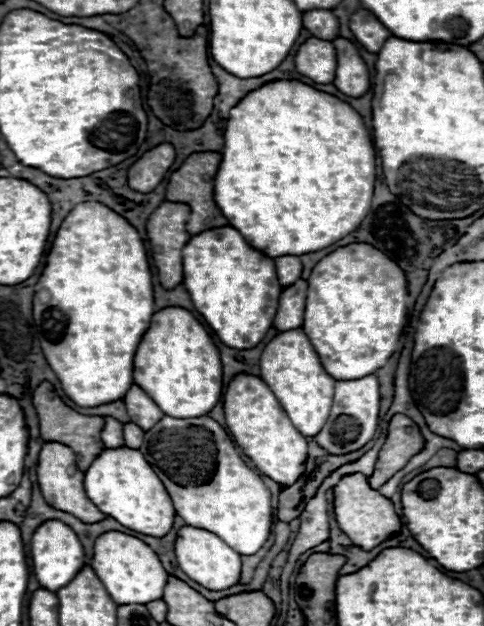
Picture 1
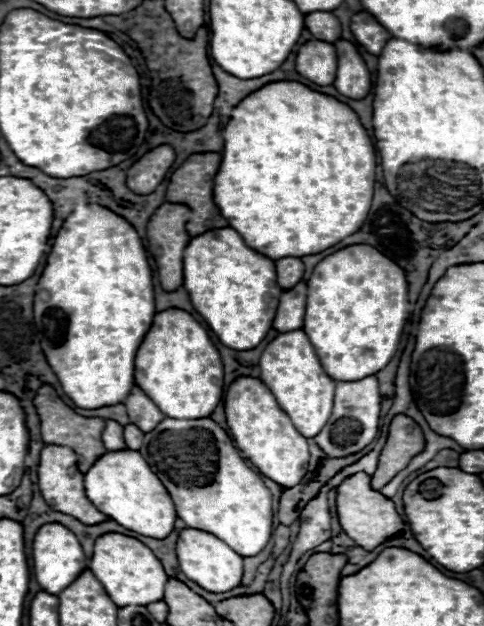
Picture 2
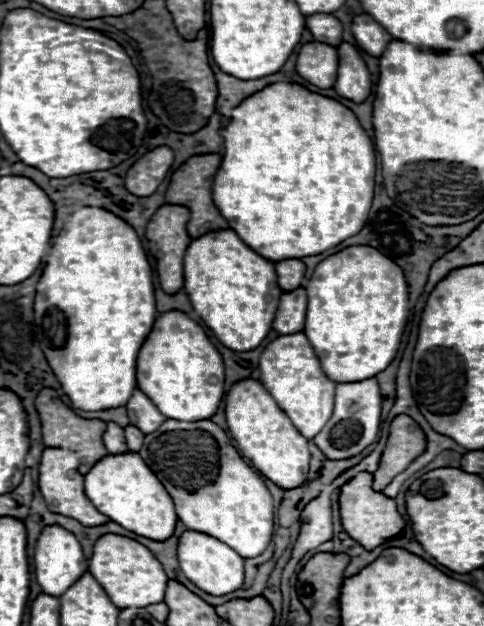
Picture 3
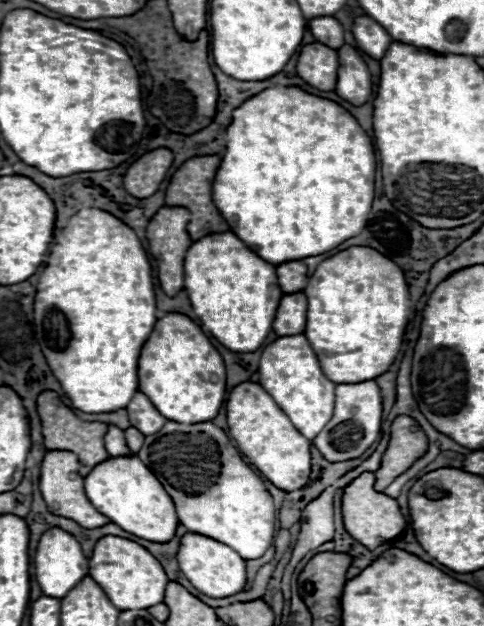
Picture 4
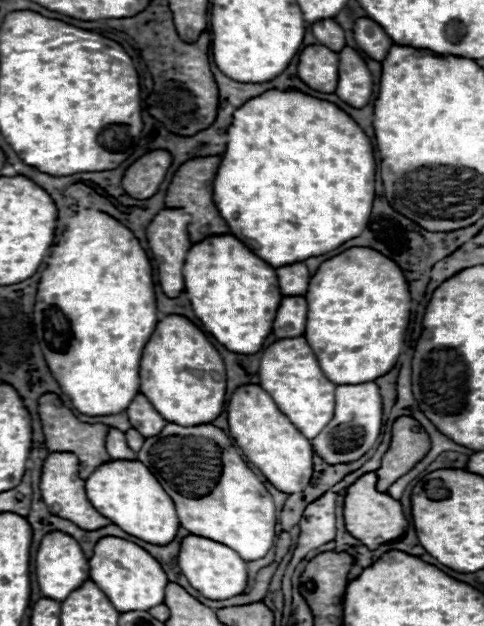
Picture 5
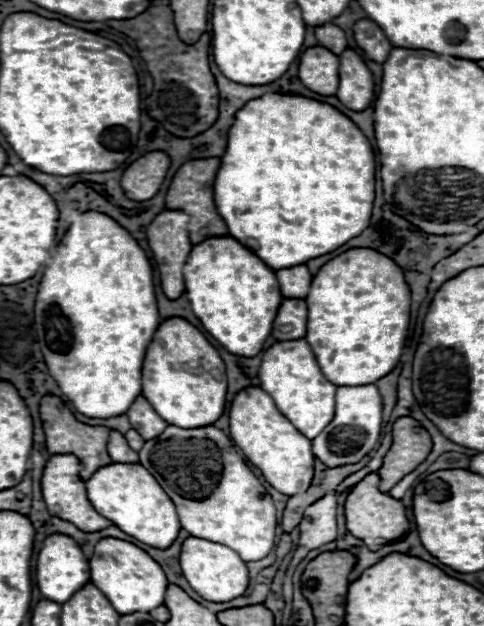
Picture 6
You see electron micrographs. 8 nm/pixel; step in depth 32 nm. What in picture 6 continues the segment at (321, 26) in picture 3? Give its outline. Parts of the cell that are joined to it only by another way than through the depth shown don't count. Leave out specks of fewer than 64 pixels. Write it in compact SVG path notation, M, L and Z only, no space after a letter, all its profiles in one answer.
M326 24L326 28L314 28L314 32L316 32L316 38L318 38L320 46L328 48L328 50L334 52L336 56L340 56L340 54L348 48L346 36L344 36L344 32L342 32L338 26Z

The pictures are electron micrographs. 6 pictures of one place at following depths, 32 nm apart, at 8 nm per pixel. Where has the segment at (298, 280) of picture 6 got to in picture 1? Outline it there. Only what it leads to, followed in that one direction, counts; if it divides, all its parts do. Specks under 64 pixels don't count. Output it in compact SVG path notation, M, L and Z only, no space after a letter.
M280 256L274 262L278 272L278 282L282 288L286 288L288 284L294 284L302 276L302 262L298 256Z

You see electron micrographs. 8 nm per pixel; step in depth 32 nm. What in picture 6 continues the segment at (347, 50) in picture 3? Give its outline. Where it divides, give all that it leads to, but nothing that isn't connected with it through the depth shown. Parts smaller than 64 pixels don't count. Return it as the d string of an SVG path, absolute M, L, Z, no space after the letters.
M348 48L340 56L340 72L342 80L338 84L338 100L354 112L366 110L374 98L374 80L364 60Z

